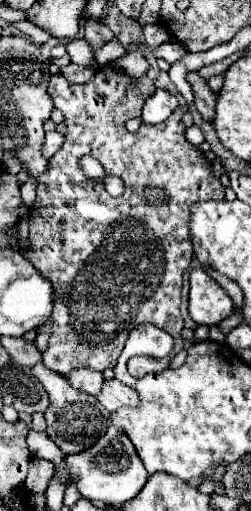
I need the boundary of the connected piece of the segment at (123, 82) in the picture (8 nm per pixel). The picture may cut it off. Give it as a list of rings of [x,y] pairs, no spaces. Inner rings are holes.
[[[102,66],[96,76],[86,84],[72,84],[62,74],[52,76],[48,84],[48,94],[54,100],[54,106],[62,110],[64,122],[68,126],[66,142],[60,152],[50,158],[48,170],[38,178],[36,200],[30,206],[30,242],[32,250],[24,252],[28,260],[52,282],[54,286],[54,312],[38,328],[34,340],[36,348],[44,356],[48,370],[66,376],[78,366],[90,370],[114,368],[126,340],[128,332],[138,324],[154,324],[166,330],[174,338],[172,354],[182,350],[180,332],[184,320],[180,316],[180,288],[182,274],[192,262],[192,240],[188,234],[188,210],[192,202],[202,200],[224,200],[224,186],[210,172],[210,162],[202,158],[196,146],[188,144],[184,138],[182,114],[184,108],[178,108],[168,120],[160,124],[142,122],[138,132],[128,132],[126,122],[140,118],[142,106],[148,94],[154,94],[156,86],[150,78],[132,80],[122,74],[118,68]],[[90,154],[98,158],[106,174],[120,176],[124,180],[124,194],[112,198],[104,190],[104,182],[90,182],[88,176],[80,170],[78,160]],[[144,186],[160,186],[168,194],[168,204],[152,206],[144,202]]]

